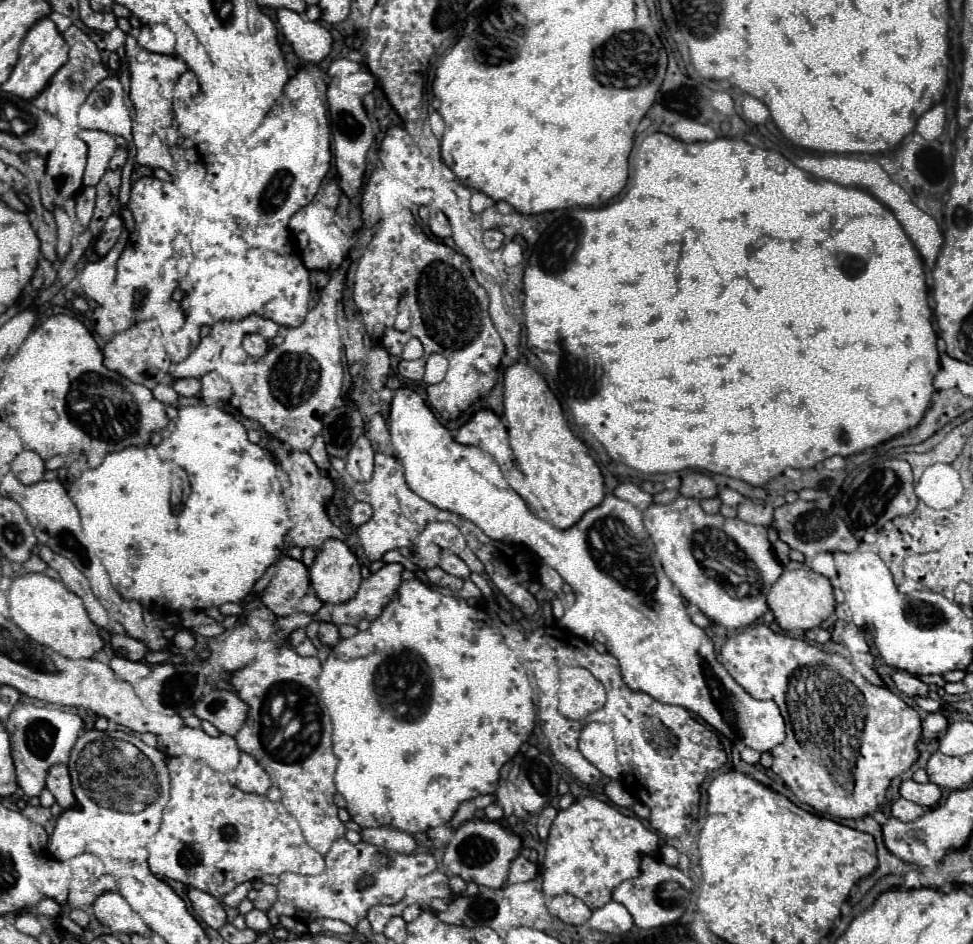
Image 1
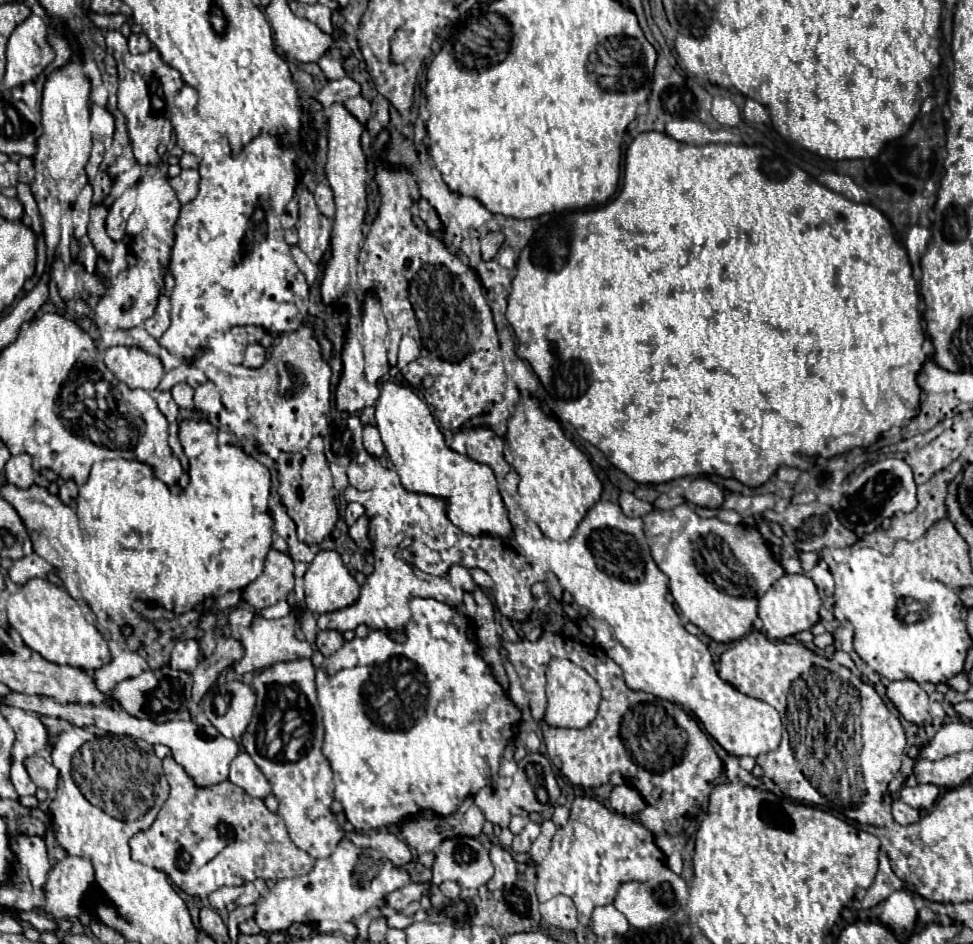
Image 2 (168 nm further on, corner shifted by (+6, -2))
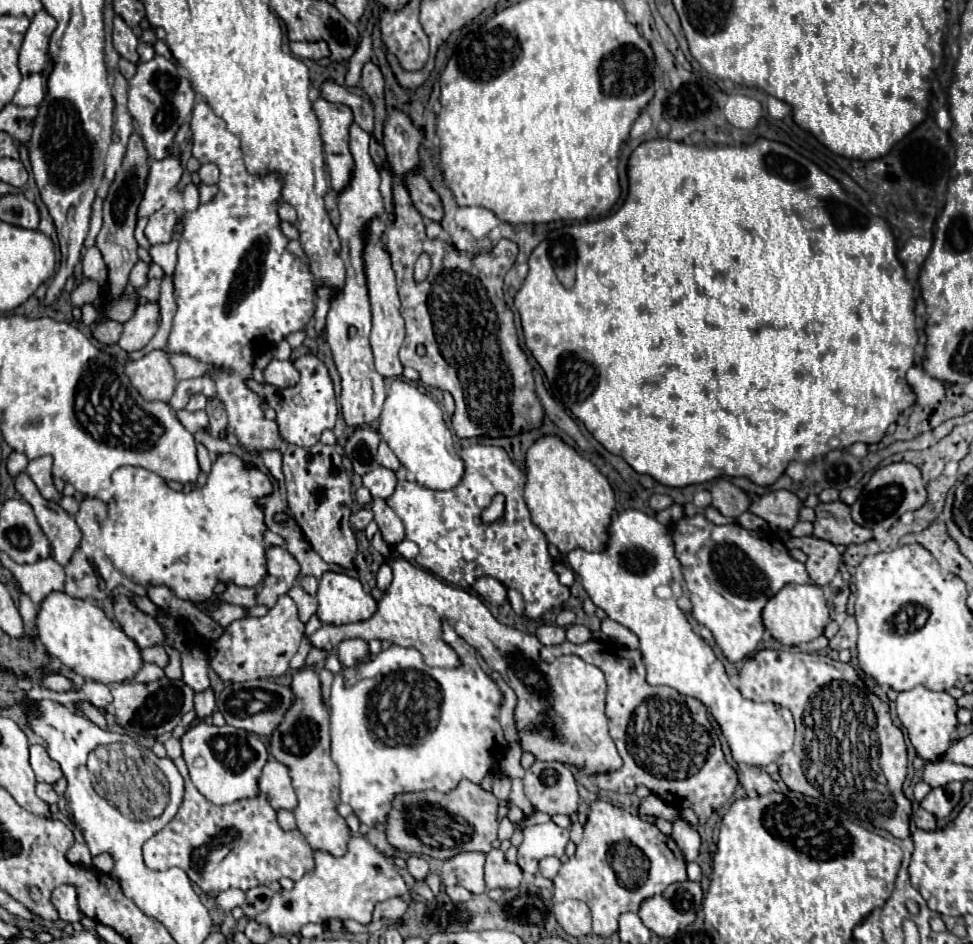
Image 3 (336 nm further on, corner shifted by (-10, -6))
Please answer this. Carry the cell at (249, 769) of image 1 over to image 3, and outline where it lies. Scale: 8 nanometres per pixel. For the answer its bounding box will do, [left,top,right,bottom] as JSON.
[260,760,298,810]

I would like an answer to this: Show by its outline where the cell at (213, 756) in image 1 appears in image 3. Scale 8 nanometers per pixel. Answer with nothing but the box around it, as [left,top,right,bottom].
[182,722,268,804]

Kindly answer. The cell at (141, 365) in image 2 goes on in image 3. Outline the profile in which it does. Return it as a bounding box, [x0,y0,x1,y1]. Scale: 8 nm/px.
[124,350,176,402]

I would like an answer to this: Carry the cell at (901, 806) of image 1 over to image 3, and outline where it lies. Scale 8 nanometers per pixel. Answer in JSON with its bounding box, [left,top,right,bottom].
[914,808,936,830]

